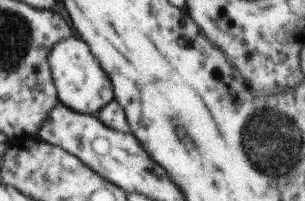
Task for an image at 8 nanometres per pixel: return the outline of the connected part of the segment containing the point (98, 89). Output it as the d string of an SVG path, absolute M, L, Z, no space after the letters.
M74 36L62 39L51 49L48 56L48 66L56 87L58 101L65 107L80 114L95 116L113 99L109 77L99 69L99 63L89 53L84 41L79 41Z

